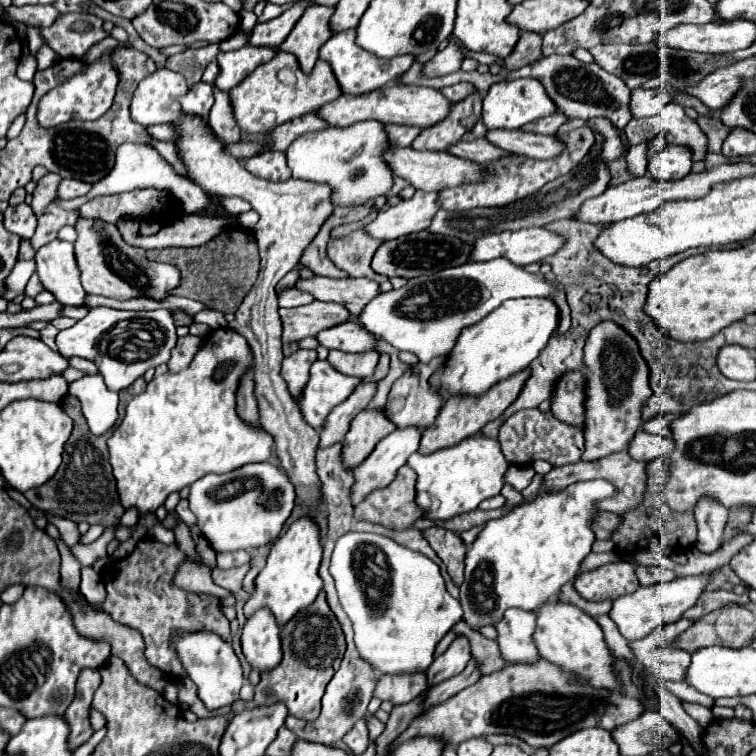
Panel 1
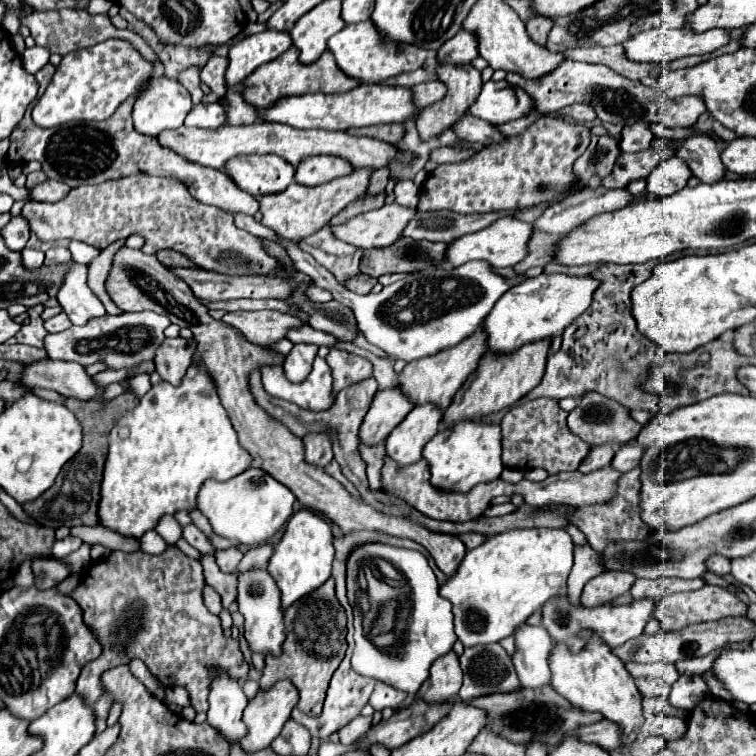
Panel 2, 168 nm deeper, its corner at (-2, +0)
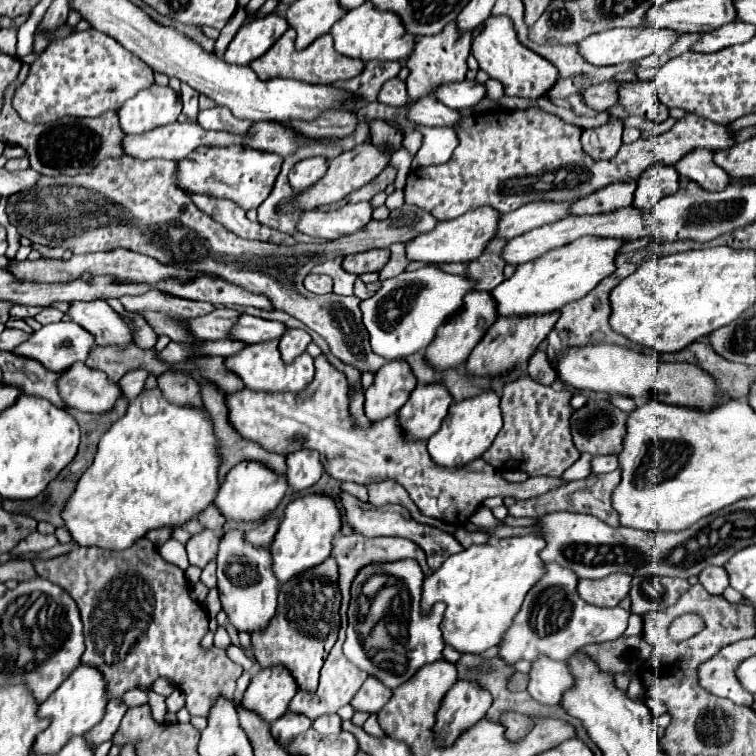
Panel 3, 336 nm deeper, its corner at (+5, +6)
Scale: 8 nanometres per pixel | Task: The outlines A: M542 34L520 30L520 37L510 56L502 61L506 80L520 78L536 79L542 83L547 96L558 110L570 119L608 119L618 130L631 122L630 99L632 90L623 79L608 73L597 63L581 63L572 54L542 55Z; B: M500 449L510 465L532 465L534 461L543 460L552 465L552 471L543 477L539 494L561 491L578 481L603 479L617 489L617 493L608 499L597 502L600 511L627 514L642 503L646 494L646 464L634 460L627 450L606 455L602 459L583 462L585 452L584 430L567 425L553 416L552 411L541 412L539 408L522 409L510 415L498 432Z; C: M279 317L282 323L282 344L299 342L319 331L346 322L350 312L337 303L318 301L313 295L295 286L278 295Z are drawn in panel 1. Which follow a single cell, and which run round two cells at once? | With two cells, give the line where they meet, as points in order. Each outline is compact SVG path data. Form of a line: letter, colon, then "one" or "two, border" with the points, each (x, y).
A: two, border (544, 56), (520, 68), (505, 71)
B: two, border (581, 460), (566, 464), (552, 467)
C: two, border (316, 300), (299, 306), (281, 306), (279, 308)

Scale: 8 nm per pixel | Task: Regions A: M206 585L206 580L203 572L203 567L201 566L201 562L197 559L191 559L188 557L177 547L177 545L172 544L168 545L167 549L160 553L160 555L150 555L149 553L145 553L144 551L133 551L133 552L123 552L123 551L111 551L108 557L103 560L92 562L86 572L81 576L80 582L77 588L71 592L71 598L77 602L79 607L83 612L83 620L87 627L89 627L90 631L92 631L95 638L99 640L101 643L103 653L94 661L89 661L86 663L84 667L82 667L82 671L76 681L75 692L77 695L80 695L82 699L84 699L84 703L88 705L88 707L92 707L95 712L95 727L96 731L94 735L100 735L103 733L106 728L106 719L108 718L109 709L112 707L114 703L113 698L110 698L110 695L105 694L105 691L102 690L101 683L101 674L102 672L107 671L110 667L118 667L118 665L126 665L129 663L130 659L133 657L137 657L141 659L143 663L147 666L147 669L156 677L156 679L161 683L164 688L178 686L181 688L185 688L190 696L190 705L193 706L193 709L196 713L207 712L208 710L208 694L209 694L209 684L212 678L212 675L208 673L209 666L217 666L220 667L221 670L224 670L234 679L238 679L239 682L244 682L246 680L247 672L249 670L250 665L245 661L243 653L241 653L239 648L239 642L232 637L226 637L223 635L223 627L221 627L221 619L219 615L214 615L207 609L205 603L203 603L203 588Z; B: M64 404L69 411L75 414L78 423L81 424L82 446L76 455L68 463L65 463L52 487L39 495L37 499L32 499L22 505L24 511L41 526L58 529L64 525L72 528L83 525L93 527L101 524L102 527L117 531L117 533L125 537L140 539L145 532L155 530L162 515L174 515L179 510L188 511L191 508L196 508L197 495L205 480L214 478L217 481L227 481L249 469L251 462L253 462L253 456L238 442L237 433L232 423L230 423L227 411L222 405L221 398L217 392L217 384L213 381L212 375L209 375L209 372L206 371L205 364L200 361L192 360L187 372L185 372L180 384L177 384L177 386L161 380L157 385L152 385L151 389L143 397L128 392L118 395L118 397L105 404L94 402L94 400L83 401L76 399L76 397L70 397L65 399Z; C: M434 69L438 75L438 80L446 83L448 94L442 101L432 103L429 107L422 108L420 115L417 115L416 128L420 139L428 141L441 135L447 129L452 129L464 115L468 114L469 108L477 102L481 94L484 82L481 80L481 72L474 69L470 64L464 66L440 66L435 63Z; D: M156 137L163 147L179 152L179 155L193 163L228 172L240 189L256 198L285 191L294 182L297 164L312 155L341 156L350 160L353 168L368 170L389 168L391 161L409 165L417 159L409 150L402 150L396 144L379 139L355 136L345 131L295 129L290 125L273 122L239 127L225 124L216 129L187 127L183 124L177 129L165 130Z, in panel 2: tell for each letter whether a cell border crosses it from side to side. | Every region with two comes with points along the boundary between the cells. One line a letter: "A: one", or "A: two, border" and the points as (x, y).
A: one
B: two, border (140, 397), (107, 435), (107, 453), (102, 470), (98, 507), (100, 523)
C: one
D: two, border (295, 166), (278, 154), (256, 153), (237, 155), (224, 165), (224, 169)

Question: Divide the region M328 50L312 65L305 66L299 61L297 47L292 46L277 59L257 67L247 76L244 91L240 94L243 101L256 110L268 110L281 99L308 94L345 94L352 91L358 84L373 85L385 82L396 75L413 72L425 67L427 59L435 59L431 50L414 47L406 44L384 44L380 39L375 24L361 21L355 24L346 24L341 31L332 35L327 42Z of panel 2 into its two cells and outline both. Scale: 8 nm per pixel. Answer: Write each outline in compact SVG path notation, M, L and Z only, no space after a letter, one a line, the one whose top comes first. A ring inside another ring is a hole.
M371 20L346 24L341 31L329 38L327 46L341 72L363 85L382 83L396 75L413 72L420 67L425 67L427 59L431 61L435 59L435 53L431 50L414 47L414 45L384 44Z
M292 46L277 59L257 67L242 82L244 83L244 91L240 95L243 97L243 101L256 110L268 110L268 107L272 107L284 98L317 94L318 92L327 95L345 94L358 87L358 82L341 72L335 62L334 55L329 50L326 50L316 63L309 66L305 66L299 61L299 54L297 47Z

